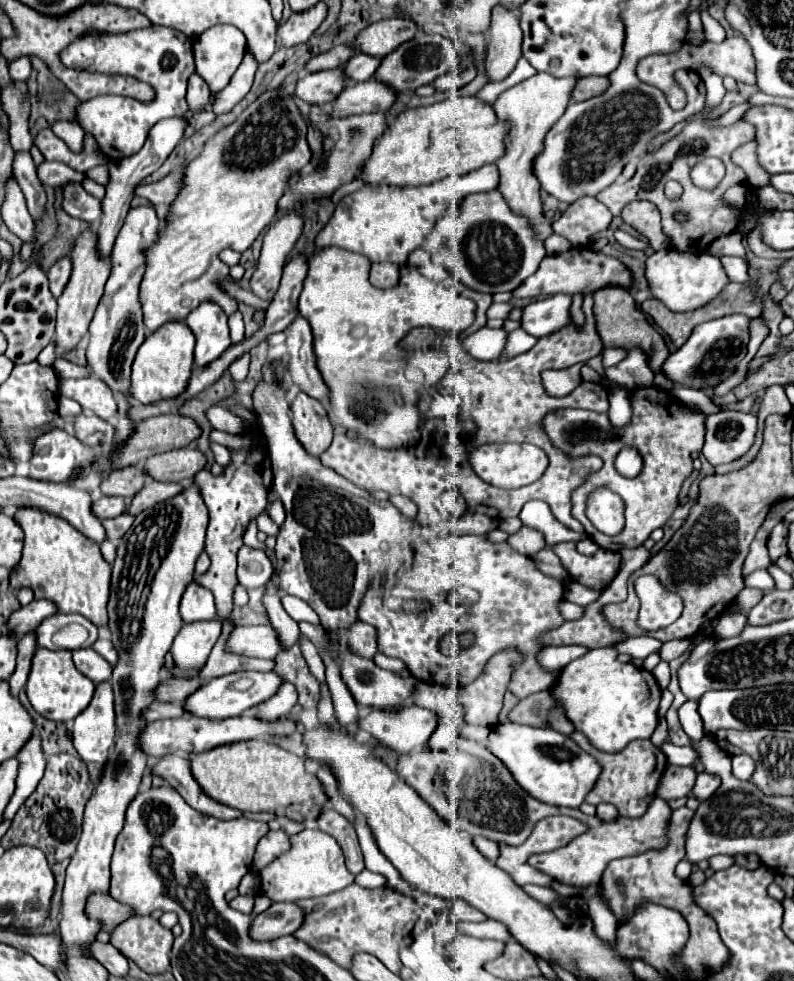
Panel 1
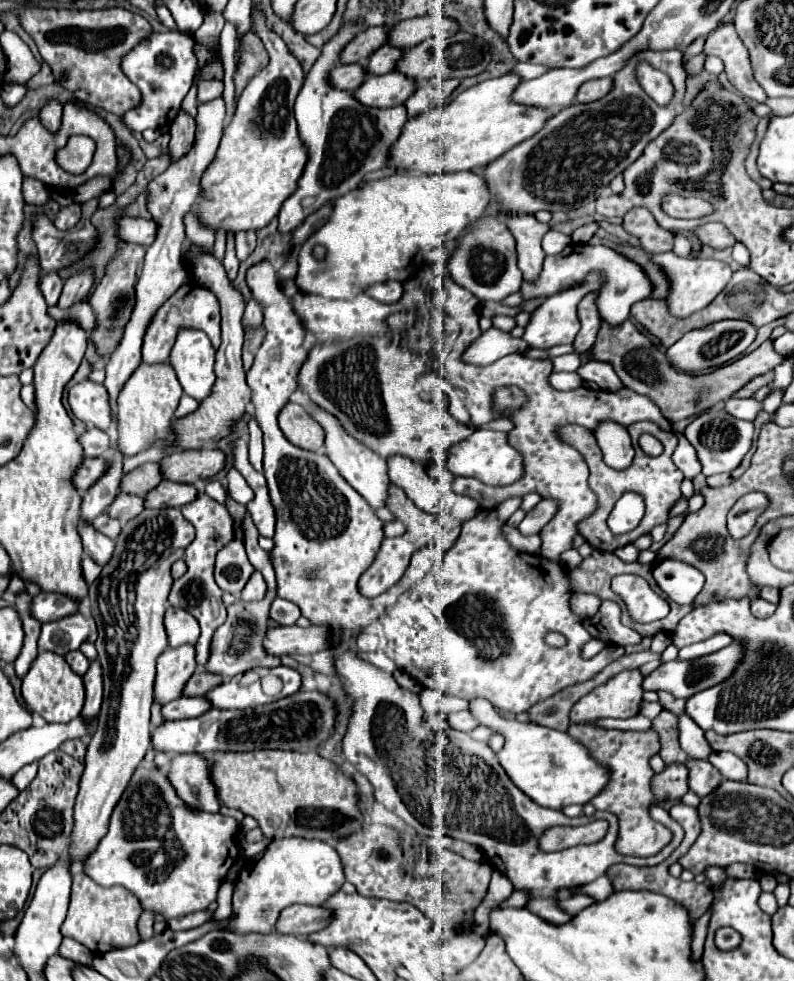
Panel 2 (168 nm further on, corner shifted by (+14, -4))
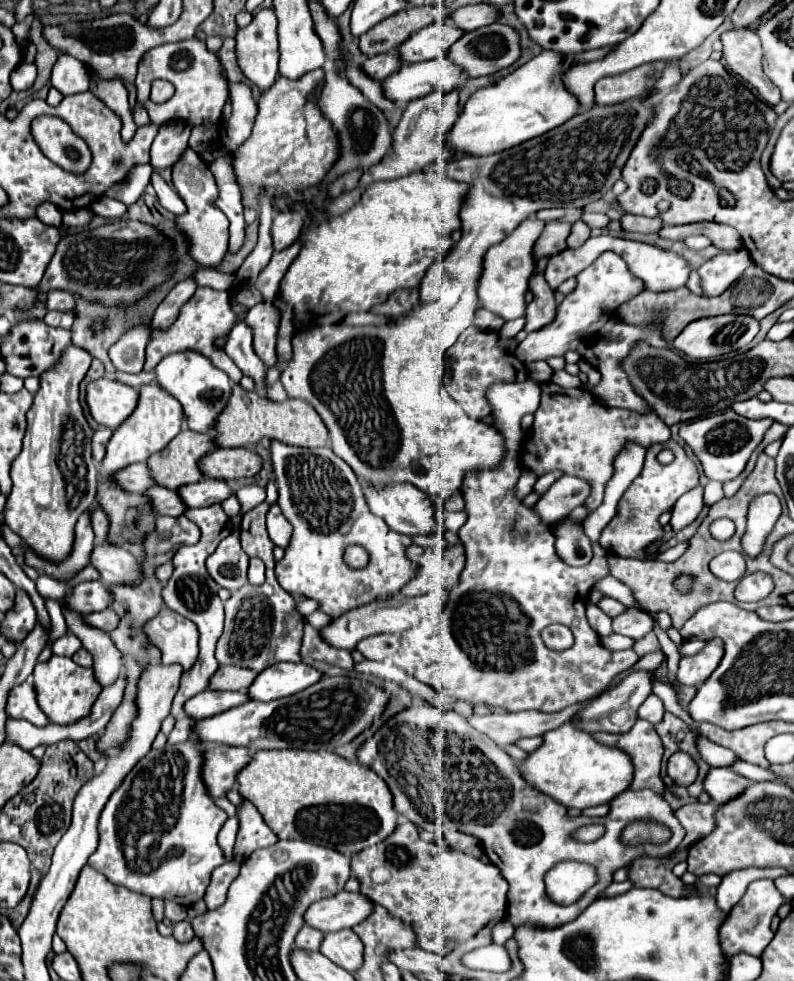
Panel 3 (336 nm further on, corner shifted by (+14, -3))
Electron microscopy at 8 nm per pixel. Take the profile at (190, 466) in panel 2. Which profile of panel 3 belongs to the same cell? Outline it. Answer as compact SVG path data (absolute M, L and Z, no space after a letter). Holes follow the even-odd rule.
M215 449L199 459L199 469L211 479L239 479L253 477L261 469L261 457L249 449Z

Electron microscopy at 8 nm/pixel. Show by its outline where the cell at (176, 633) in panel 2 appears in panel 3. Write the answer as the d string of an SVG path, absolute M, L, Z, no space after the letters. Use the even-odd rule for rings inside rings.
M165 607L145 625L145 633L161 649L163 665L181 663L183 669L189 669L193 659L197 659L199 631L195 623L183 615L177 615Z

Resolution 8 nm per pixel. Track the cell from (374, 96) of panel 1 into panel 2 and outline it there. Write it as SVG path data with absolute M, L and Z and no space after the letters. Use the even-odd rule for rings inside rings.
M389 72L383 76L369 74L367 80L361 84L361 88L355 92L355 98L361 104L373 108L389 108L389 106L405 104L405 100L413 92L415 92L413 80L401 76L399 72Z

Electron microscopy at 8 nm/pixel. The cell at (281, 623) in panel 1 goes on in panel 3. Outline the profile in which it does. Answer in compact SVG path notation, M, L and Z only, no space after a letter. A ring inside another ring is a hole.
M253 557L249 561L249 583L251 585L263 585L265 583L265 565L257 557Z

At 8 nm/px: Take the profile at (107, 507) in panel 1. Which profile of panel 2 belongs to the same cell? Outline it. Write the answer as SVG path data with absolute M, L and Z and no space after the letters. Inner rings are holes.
M119 494L115 502L109 506L107 514L127 524L135 516L139 516L145 510L145 496L133 496L133 494Z

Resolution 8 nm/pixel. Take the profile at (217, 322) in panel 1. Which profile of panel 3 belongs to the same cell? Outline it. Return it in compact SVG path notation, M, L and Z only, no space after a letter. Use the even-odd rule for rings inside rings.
M179 351L179 353L167 355L155 367L155 373L157 373L157 383L165 391L175 395L175 399L179 399L179 403L183 405L187 427L199 433L211 431L217 415L223 411L229 399L229 391L233 387L229 377L221 373L221 369L217 369L203 353L197 353L197 351Z

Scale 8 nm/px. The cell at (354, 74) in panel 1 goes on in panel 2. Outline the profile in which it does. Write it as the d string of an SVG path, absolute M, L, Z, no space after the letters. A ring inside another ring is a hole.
M385 44L367 62L367 66L365 66L367 72L371 72L371 74L393 72L393 64L397 64L397 60L401 60L401 52L405 52L405 50L403 48L393 48L393 46Z

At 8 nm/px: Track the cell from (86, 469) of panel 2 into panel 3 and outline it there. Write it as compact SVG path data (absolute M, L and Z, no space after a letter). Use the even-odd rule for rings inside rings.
M133 463L133 465L127 465L127 469L123 467L115 479L117 485L123 489L123 491L129 491L129 493L141 493L145 491L149 485L153 485L153 479L149 475L149 469L145 463Z

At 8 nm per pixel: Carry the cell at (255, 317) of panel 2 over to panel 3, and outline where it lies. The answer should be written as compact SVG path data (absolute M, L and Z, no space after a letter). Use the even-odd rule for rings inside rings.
M241 321L233 327L229 333L227 341L227 355L235 361L235 365L243 371L243 375L249 375L257 383L257 391L263 391L263 375L265 375L265 365L253 351L253 329Z

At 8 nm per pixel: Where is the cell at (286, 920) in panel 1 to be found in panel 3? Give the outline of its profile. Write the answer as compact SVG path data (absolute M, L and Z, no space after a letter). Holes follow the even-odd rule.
M341 891L329 899L315 901L305 911L305 923L323 933L351 929L371 913L373 903L361 893Z

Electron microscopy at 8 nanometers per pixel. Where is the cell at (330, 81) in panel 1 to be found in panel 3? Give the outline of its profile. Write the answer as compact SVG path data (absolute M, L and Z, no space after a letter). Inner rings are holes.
M391 53L391 55L375 55L375 57L369 57L367 61L361 63L361 69L363 69L363 73L367 77L371 77L375 81L383 81L399 65L401 65L401 61L397 59L397 53Z

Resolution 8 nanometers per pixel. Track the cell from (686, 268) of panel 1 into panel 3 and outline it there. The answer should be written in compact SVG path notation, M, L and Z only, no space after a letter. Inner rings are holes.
M745 247L737 253L719 253L699 267L701 289L705 297L721 295L747 267L751 265L751 255Z

